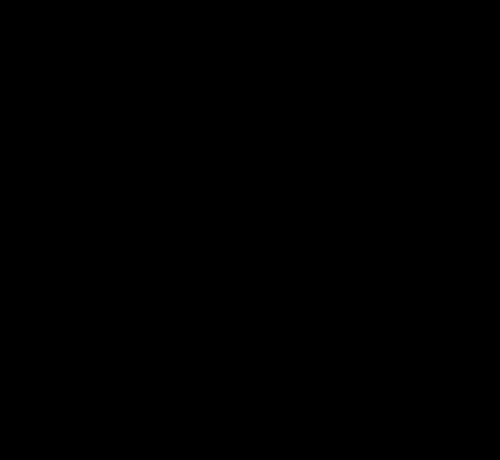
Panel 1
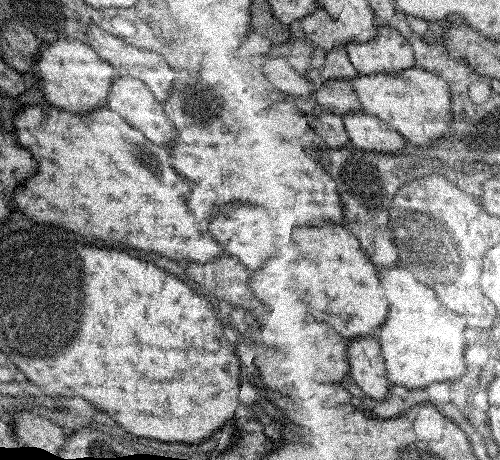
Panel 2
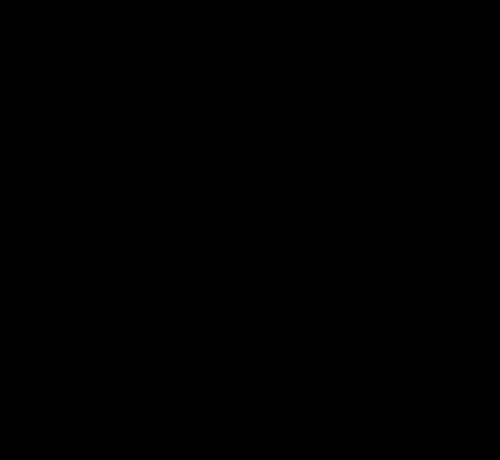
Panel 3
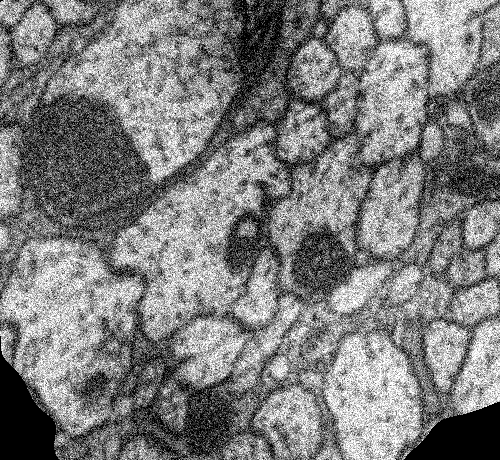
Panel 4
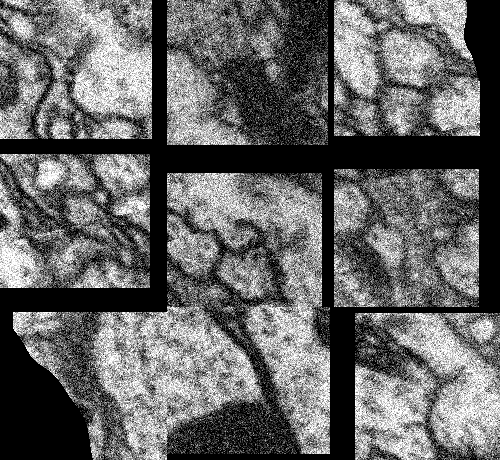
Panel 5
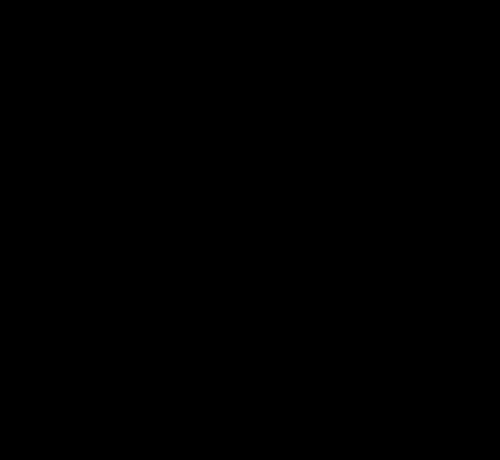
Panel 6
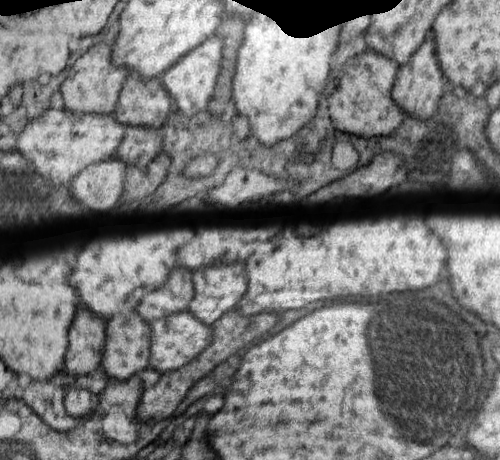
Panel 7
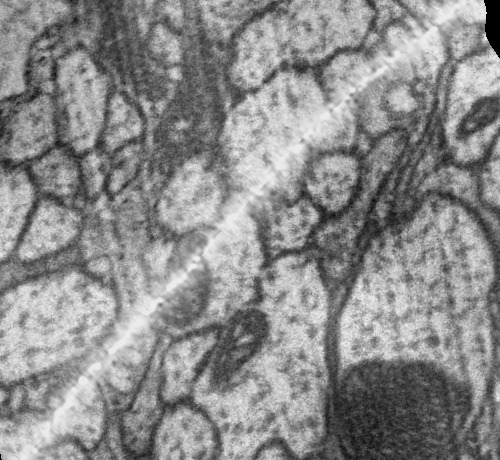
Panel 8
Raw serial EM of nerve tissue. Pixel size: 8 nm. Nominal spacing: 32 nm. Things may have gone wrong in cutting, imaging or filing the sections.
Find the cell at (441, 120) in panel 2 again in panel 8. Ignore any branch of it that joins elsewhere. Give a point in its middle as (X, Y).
(83, 88)

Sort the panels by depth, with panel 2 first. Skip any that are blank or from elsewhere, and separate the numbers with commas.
2, 4, 7, 5, 8

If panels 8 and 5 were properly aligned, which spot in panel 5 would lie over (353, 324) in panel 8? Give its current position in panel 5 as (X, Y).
(237, 365)

